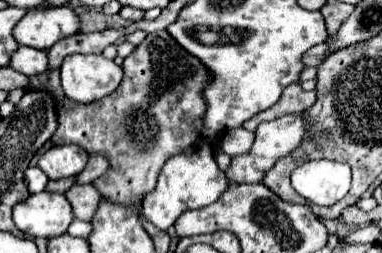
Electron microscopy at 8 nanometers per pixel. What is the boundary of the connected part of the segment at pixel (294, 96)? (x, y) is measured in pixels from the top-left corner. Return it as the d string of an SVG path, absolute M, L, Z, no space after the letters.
M290 84L290 86L282 92L278 104L270 106L268 110L260 112L258 116L250 118L250 120L244 124L244 128L250 130L250 132L254 132L254 130L258 128L258 124L262 124L262 122L266 122L266 120L280 118L280 116L284 116L284 114L304 112L304 110L308 110L314 102L316 102L316 92L306 92L306 90L302 90L300 84Z

